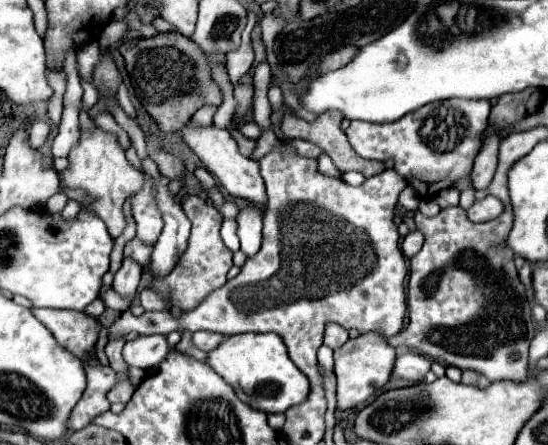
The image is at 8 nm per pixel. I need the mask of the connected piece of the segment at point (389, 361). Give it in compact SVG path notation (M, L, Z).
M375 333L359 335L357 339L349 339L343 347L335 349L335 375L337 375L337 409L353 409L363 405L377 389L381 389L393 369L395 349Z

